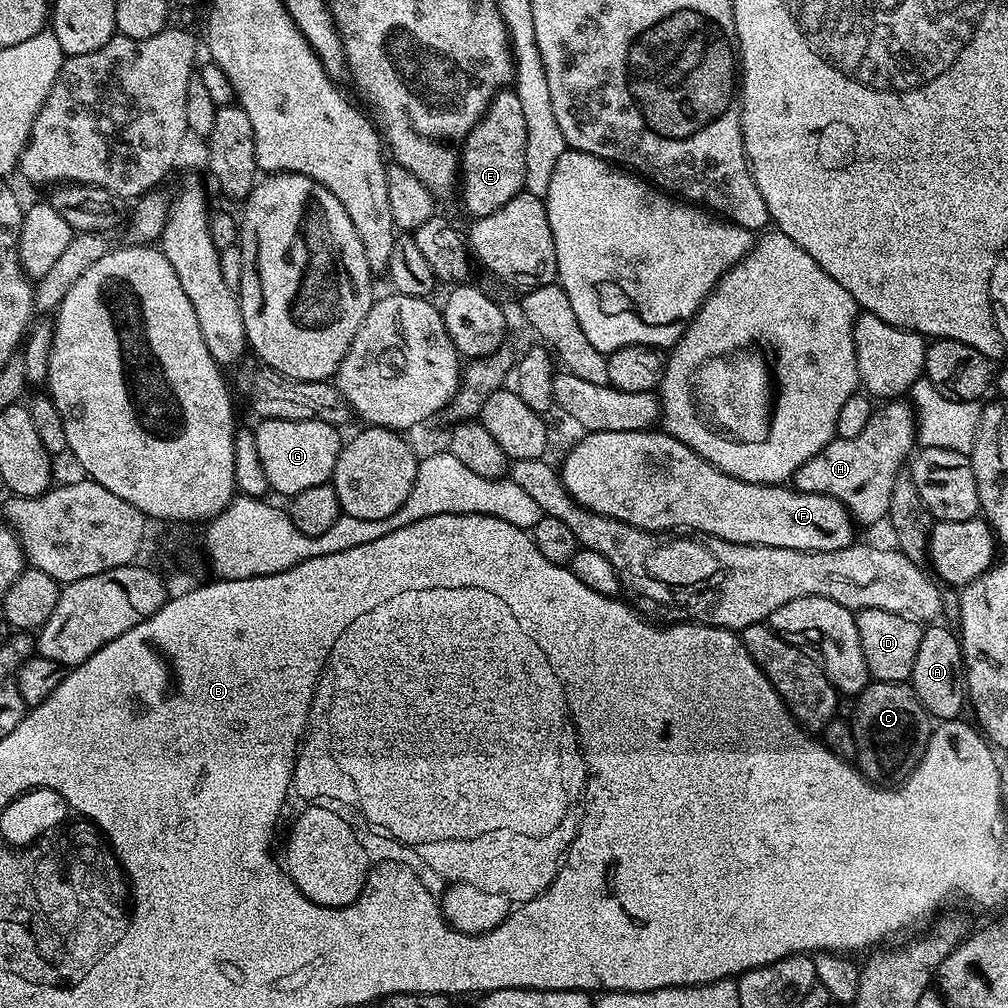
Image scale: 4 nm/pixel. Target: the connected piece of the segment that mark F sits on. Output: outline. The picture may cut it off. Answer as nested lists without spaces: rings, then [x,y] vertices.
[[[663,430],[588,432],[563,454],[562,461],[564,465],[558,468],[560,481],[577,504],[594,514],[633,524],[647,532],[687,530],[692,534],[717,536],[735,544],[774,546],[803,552],[842,550],[854,543],[854,521],[842,502],[817,492],[798,492],[779,484],[755,484],[730,478],[722,474],[722,470],[710,466],[706,458],[694,454],[690,446],[678,442],[678,438]]]

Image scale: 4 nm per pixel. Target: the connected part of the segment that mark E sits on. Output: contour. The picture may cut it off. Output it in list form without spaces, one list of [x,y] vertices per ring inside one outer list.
[[[515,91],[497,92],[483,118],[470,130],[460,150],[458,176],[458,193],[472,218],[502,210],[510,198],[525,191],[526,117],[522,114],[522,105],[518,103]]]

